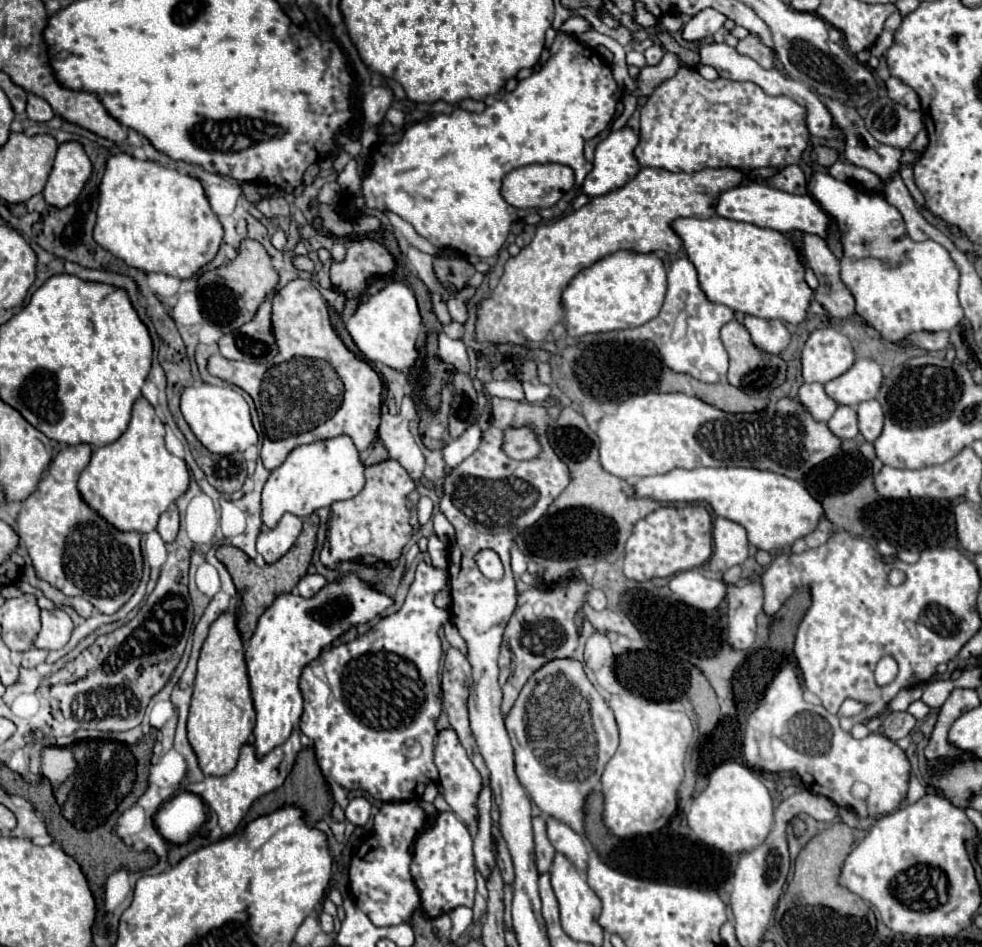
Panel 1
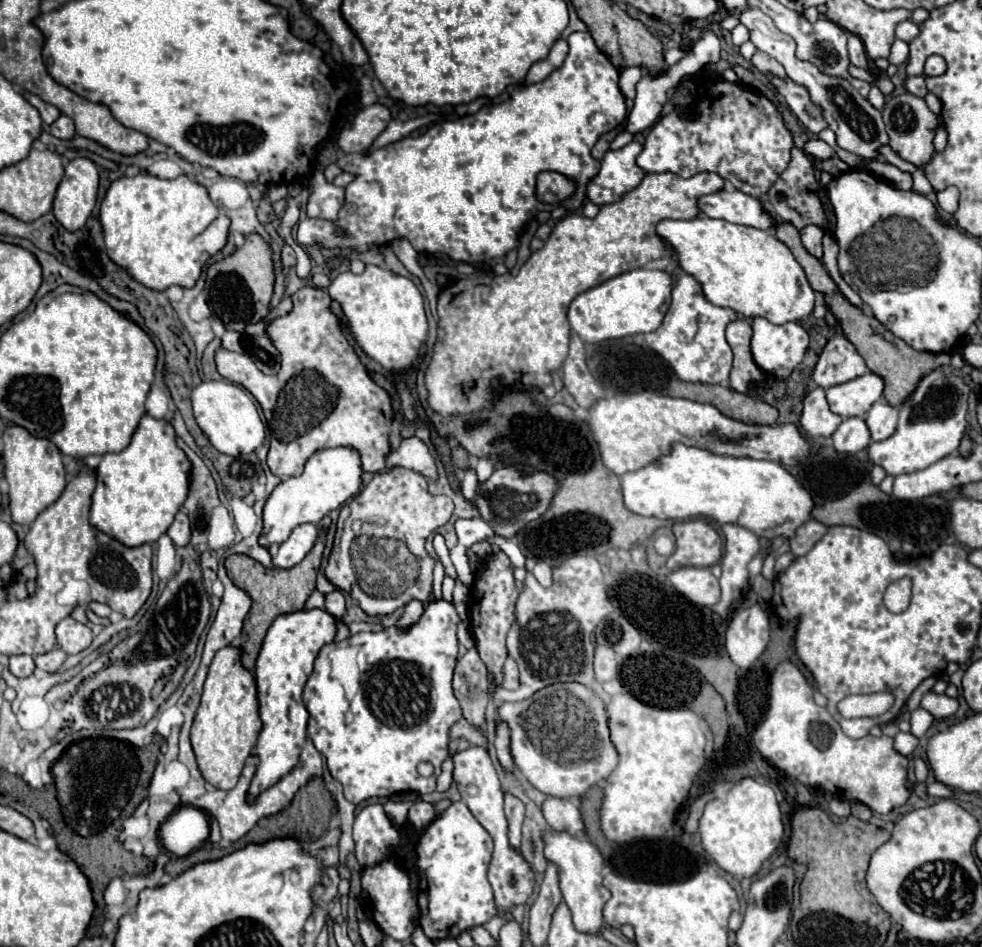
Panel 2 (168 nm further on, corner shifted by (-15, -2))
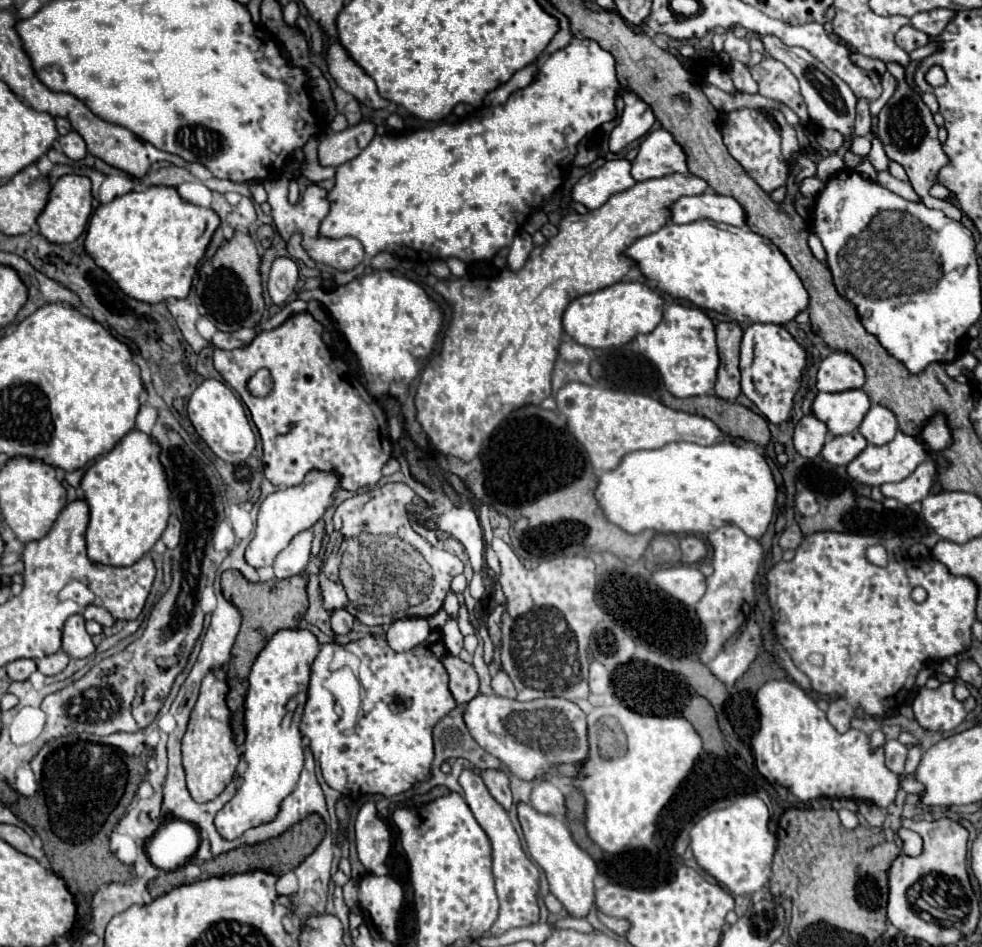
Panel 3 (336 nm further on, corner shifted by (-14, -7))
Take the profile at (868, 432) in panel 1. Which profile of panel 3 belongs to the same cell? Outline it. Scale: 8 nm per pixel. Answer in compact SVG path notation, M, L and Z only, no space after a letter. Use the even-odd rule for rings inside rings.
M873 404L863 418L859 432L869 444L887 444L897 432L897 418L889 408Z

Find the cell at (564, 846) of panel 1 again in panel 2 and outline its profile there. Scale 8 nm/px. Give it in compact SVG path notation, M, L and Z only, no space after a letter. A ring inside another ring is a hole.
M548 797L542 805L544 819L554 831L566 831L572 837L584 835L584 821L578 811L578 805L572 799L556 799Z

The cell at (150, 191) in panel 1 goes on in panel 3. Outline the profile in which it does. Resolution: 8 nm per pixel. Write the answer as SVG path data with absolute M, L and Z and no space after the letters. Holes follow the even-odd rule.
M151 186L145 192L129 192L109 204L99 206L89 220L85 252L117 282L117 286L129 298L147 304L157 304L167 298L187 298L195 268L219 225L220 218L212 209L185 202L175 188Z

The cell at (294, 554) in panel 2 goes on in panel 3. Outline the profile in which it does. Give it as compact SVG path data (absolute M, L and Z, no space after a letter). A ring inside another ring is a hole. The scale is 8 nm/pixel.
M305 530L297 534L283 552L277 554L273 564L277 578L291 578L305 570L311 556L311 540L313 540L313 534Z

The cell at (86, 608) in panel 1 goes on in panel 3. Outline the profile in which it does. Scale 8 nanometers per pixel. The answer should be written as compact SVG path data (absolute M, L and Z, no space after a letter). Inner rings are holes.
M93 604L87 606L85 612L83 612L83 616L85 616L85 620L95 620L101 626L113 626L115 624L113 616L105 608L101 608L101 606L93 606Z

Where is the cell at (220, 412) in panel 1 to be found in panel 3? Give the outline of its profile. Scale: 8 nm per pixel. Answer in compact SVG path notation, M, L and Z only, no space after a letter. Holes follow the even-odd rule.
M215 378L203 380L189 398L187 414L197 434L221 460L239 465L251 456L255 448L255 432L251 430L251 424L247 420L241 400L221 380L215 380Z

